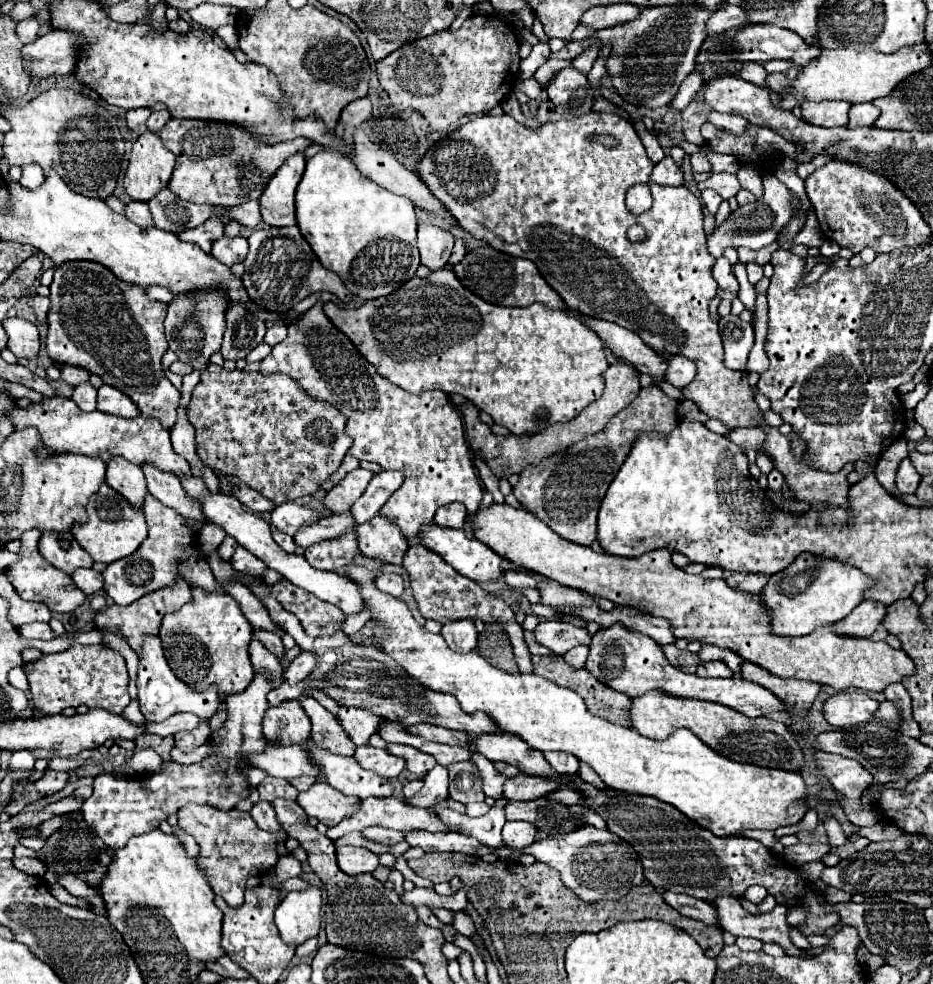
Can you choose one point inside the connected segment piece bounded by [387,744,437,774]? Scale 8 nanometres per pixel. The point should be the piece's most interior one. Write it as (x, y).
(417, 762)

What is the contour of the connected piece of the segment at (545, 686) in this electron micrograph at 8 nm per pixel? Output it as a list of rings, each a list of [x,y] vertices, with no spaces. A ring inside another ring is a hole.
[[[351,566],[347,576],[359,584],[363,600],[367,608],[373,612],[377,644],[381,644],[383,650],[393,660],[397,660],[397,664],[401,664],[415,680],[419,680],[425,688],[453,694],[463,706],[463,710],[469,714],[477,710],[487,712],[499,724],[499,728],[503,728],[509,734],[517,734],[535,750],[541,750],[541,752],[561,750],[561,752],[569,752],[577,756],[581,762],[587,762],[609,788],[619,790],[619,792],[659,798],[661,802],[667,802],[675,806],[677,810],[681,810],[699,826],[711,830],[715,836],[733,836],[733,834],[739,834],[741,830],[755,830],[755,828],[777,830],[779,826],[791,826],[791,824],[801,822],[805,812],[809,810],[809,804],[807,804],[809,788],[799,774],[787,772],[787,770],[775,770],[775,768],[759,768],[755,764],[741,764],[741,762],[723,758],[689,730],[675,730],[667,740],[651,740],[651,738],[643,738],[637,730],[615,726],[599,716],[589,714],[585,710],[583,698],[579,698],[579,694],[575,694],[569,688],[561,688],[535,674],[501,672],[499,668],[491,666],[485,658],[481,658],[477,652],[467,652],[467,654],[453,652],[439,634],[431,634],[415,622],[405,602],[377,590],[375,580],[367,568]]]

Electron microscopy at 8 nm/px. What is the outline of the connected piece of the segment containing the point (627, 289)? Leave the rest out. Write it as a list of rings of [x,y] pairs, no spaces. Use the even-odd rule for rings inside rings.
[[[589,112],[577,120],[547,122],[539,130],[525,128],[507,114],[483,114],[435,142],[417,164],[421,180],[433,196],[445,204],[463,230],[499,252],[535,262],[541,276],[565,300],[567,308],[589,318],[617,322],[619,326],[637,332],[637,336],[659,354],[681,354],[691,358],[697,364],[697,376],[683,388],[683,396],[693,400],[709,418],[717,418],[733,430],[751,426],[763,428],[767,432],[767,442],[759,452],[767,454],[775,462],[775,468],[791,484],[791,492],[797,500],[805,500],[809,504],[829,502],[835,506],[847,506],[847,474],[853,470],[853,464],[843,468],[841,474],[827,474],[813,470],[801,462],[801,458],[793,458],[789,438],[777,428],[763,424],[763,412],[755,404],[753,392],[747,384],[747,374],[727,370],[723,366],[721,334],[717,322],[709,318],[709,302],[715,298],[717,282],[711,276],[715,258],[711,258],[705,246],[707,238],[703,232],[701,202],[685,186],[663,188],[651,182],[651,170],[653,162],[647,158],[635,128],[617,114],[597,112]],[[589,134],[613,134],[619,140],[619,146],[605,148],[591,142],[587,138]],[[639,182],[649,182],[655,200],[649,212],[635,216],[625,206],[625,194]],[[633,224],[641,224],[647,230],[647,240],[627,240],[627,228]]]

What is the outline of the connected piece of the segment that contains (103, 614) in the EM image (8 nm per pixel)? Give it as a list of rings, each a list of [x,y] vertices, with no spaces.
[[[179,578],[179,580],[175,582],[175,586],[163,588],[163,590],[155,590],[155,592],[151,592],[151,594],[139,598],[139,602],[133,602],[131,606],[117,606],[117,604],[113,604],[113,606],[109,606],[109,608],[105,608],[105,610],[99,610],[97,616],[95,616],[95,626],[97,626],[99,630],[107,630],[107,632],[113,632],[113,634],[121,634],[121,636],[127,640],[127,644],[129,644],[129,646],[137,652],[137,656],[139,656],[143,638],[145,638],[147,634],[155,634],[155,636],[157,636],[163,616],[169,614],[169,612],[179,610],[179,608],[181,608],[183,604],[187,604],[187,602],[191,602],[191,588],[189,588],[189,584],[187,584],[185,580]]]

